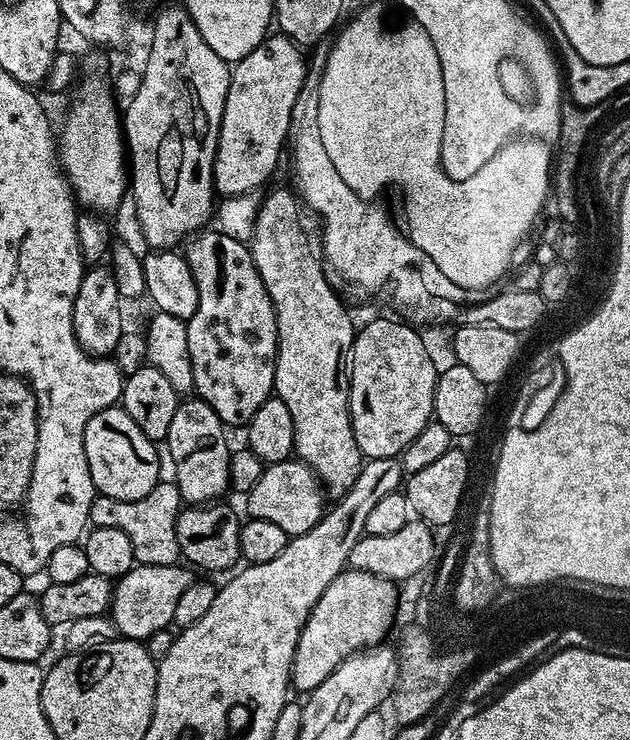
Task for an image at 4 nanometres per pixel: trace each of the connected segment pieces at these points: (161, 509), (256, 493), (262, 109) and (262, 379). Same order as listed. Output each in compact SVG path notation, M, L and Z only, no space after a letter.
M161 482L146 494L146 498L123 500L97 494L90 506L89 521L98 528L122 530L126 538L130 538L130 546L134 546L134 558L137 564L150 566L170 566L181 559L178 546L176 523L180 517L182 501L175 483Z
M289 458L277 464L267 465L262 478L258 478L258 486L246 493L246 500L247 515L251 519L274 522L274 526L282 526L289 538L306 534L306 530L316 525L326 511L326 489L321 484L320 477L309 464L299 458Z
M269 34L246 58L235 61L222 114L220 141L214 158L212 183L221 197L255 193L272 176L284 139L292 128L292 111L304 84L301 45L283 34Z
M219 230L201 231L187 241L186 259L198 286L198 310L186 321L192 363L192 387L225 425L247 425L258 414L262 402L273 395L276 383L276 311L245 241L235 240Z

